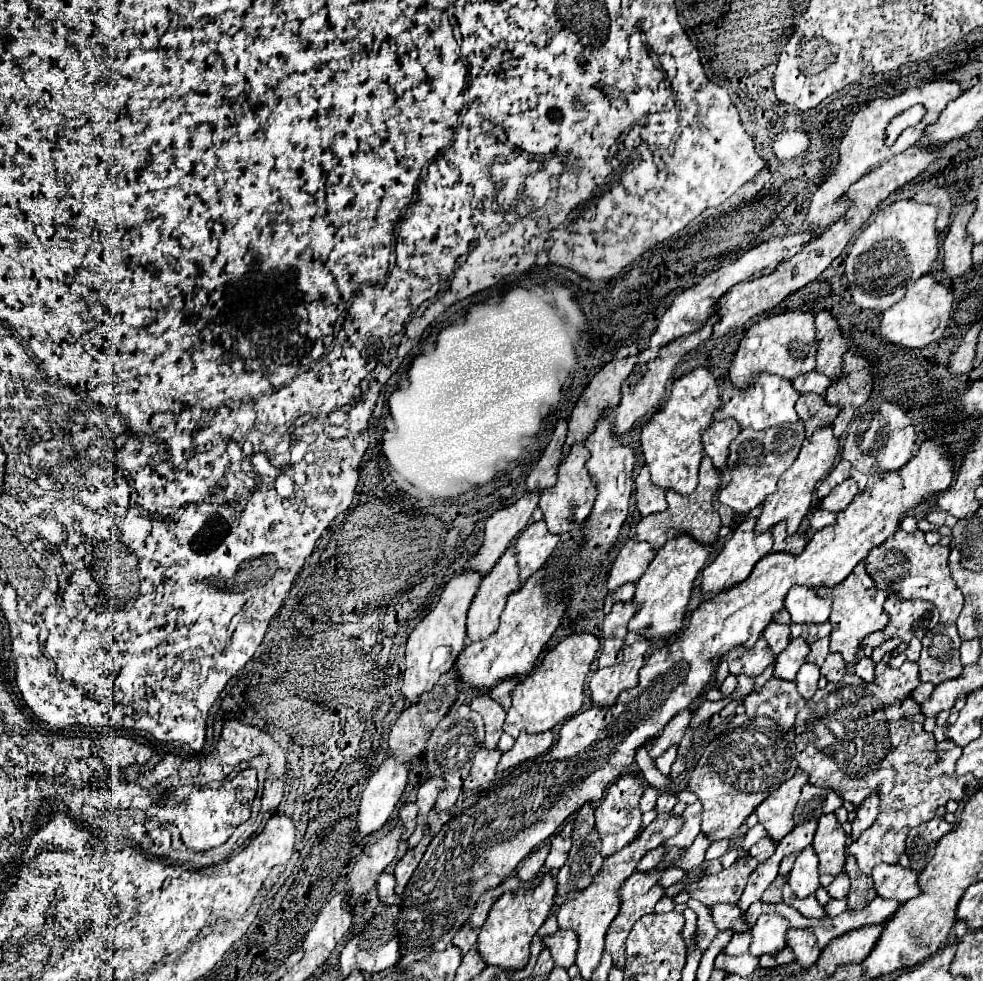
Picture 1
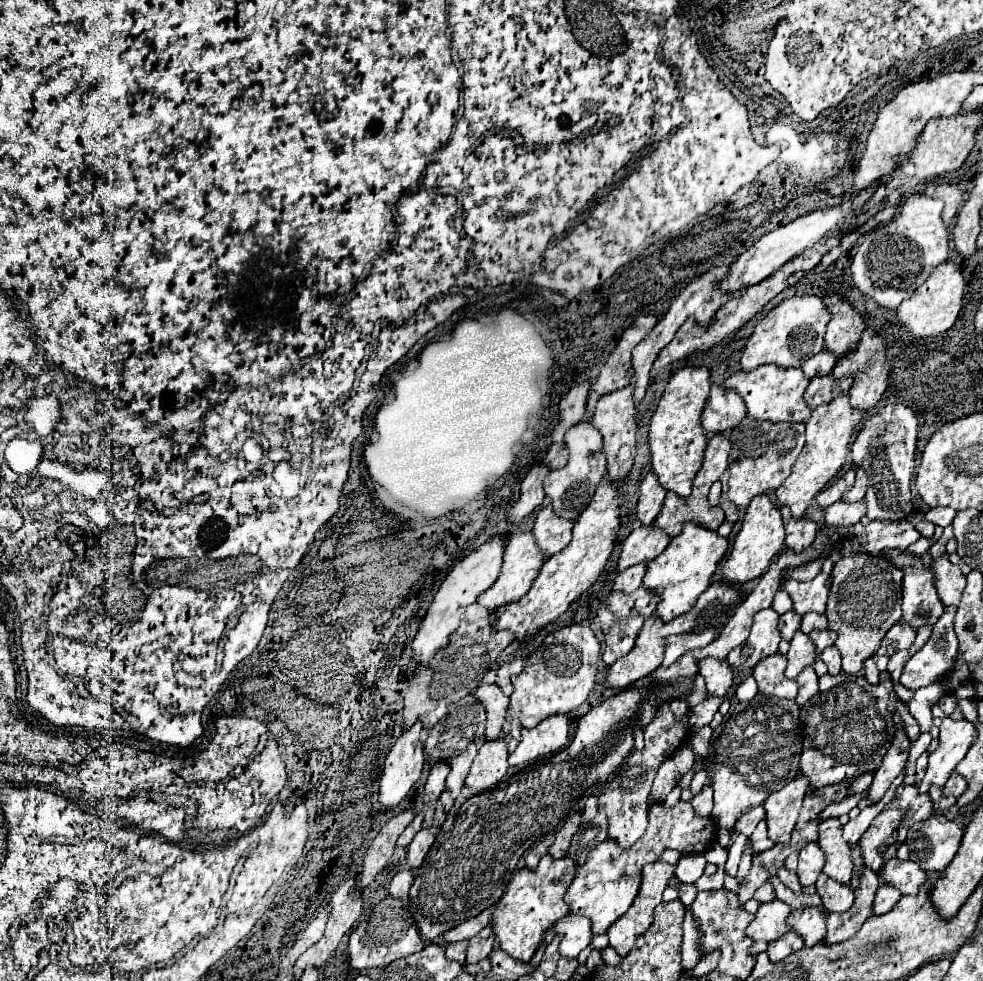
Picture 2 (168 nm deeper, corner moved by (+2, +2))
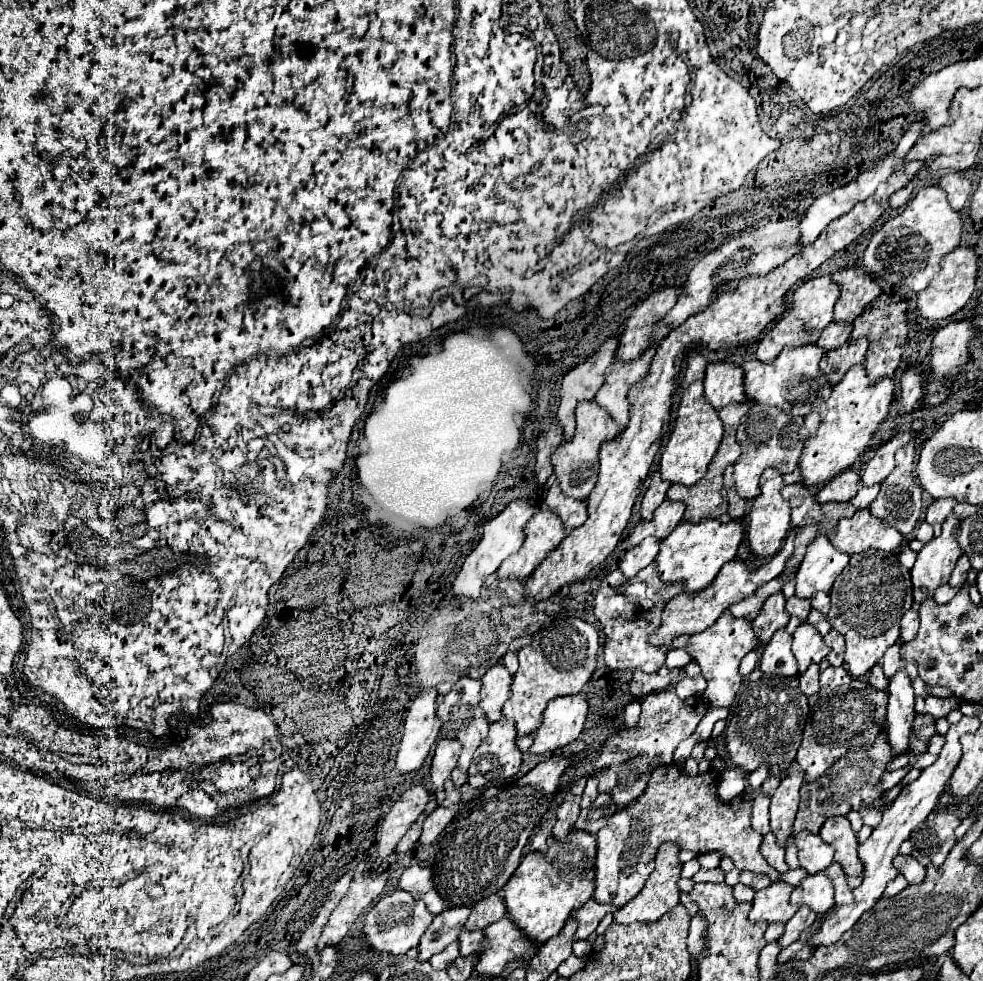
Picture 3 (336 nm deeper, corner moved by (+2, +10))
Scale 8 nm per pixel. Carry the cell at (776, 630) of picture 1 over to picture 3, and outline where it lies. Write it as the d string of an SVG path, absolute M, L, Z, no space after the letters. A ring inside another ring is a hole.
M795 595L791 599L787 599L787 613L789 615L797 615L801 621L805 621L809 611L811 611L811 599L799 599Z

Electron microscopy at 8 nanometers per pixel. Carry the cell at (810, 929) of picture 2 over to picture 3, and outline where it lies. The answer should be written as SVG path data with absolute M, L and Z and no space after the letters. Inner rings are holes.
M825 871L815 873L815 875L807 875L793 889L791 903L807 905L807 907L815 909L815 913L825 915L827 909L831 909L831 905L835 905L835 901L833 901L833 883L825 875Z

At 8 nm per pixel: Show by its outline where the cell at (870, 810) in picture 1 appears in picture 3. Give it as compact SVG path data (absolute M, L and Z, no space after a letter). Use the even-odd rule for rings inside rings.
M905 669L897 671L889 681L887 701L887 737L893 755L905 753L909 747L909 733L915 719L915 691Z

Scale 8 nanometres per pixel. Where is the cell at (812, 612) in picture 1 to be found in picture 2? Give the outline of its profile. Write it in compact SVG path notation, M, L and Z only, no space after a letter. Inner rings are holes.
M821 571L815 579L811 581L793 581L787 579L783 583L783 589L789 593L793 601L793 611L797 615L805 615L809 611L813 613L825 613L825 603L829 595L829 583L827 583L827 571Z

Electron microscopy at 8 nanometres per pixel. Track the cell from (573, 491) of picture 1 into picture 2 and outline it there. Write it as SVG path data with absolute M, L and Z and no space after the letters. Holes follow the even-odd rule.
M577 423L565 433L565 445L569 451L569 463L563 469L549 471L549 475L543 481L545 495L551 499L553 511L567 521L575 521L583 509L591 503L595 487L599 481L605 477L607 467L605 467L605 457L603 457L603 443L599 437L599 431L591 423Z

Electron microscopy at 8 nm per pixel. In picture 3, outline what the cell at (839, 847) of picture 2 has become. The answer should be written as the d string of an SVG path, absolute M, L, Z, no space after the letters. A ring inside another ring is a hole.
M831 817L823 823L819 831L821 839L829 843L835 849L835 861L843 865L845 875L861 875L863 873L863 863L857 855L857 837L847 821L847 817Z

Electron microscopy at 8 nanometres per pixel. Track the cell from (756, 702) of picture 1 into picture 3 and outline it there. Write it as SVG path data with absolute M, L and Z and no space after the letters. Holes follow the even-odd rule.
M779 629L773 635L773 639L765 645L759 669L767 675L785 675L785 677L797 675L799 671L797 661L791 653L791 641L793 637L785 629Z

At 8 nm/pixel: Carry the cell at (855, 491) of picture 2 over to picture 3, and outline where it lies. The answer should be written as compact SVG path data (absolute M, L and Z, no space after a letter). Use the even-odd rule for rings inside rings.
M897 433L891 441L887 441L883 447L875 451L875 457L865 463L865 473L861 483L863 485L873 485L881 483L893 469L895 469L895 451L909 445L913 439L917 439L919 433Z

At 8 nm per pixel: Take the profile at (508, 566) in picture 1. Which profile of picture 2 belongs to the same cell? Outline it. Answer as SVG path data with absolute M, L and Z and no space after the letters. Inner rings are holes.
M531 533L513 535L505 545L497 581L477 597L477 603L487 609L497 609L517 601L531 587L531 581L535 579L535 573L539 573L543 561L543 553L539 553Z

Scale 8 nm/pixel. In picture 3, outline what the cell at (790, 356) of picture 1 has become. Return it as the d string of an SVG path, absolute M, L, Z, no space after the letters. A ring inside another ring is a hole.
M831 275L811 279L811 281L803 283L801 287L797 287L797 291L793 293L793 307L787 307L787 311L781 315L781 319L775 323L775 327L759 341L757 359L771 363L771 361L775 361L775 357L781 353L781 349L785 345L815 343L819 339L821 331L825 329L825 325L829 325L833 321L833 307L835 307L835 301L839 299L839 291L841 289L831 279Z

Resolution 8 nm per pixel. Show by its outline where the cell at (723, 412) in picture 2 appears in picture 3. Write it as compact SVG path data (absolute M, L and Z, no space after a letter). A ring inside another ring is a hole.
M709 363L705 375L705 397L715 407L721 409L729 403L745 403L743 369L731 363Z

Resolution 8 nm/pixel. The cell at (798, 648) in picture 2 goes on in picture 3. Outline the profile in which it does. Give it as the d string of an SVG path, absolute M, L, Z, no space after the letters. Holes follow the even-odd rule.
M801 623L793 635L793 655L799 663L799 673L803 673L811 663L821 663L829 655L829 647L823 643L821 633L809 625Z

